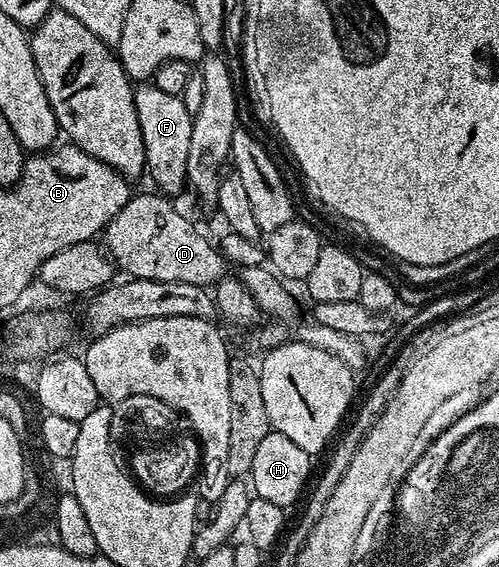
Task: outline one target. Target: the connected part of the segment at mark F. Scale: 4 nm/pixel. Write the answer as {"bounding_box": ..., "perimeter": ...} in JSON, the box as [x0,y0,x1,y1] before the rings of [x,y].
{"bounding_box":[134,81,193,197],"perimeter":[[[148,81],[135,88],[136,96],[134,105],[138,109],[138,125],[142,129],[142,141],[146,153],[146,175],[152,178],[152,183],[157,192],[165,197],[176,197],[180,190],[185,190],[188,182],[186,173],[186,156],[190,154],[190,129],[192,128],[193,115],[188,112],[183,98],[174,93],[166,93],[158,89],[155,82]]]}

